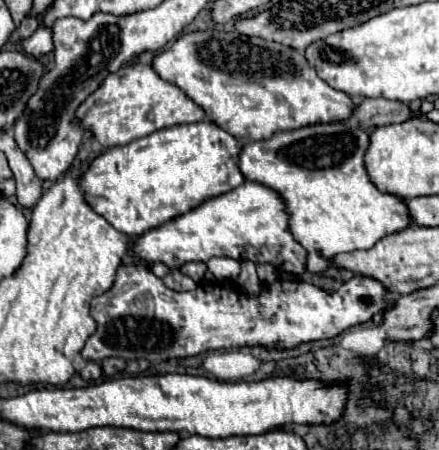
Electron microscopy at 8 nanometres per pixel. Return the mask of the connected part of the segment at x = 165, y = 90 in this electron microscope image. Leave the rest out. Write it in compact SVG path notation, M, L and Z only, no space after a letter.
M137 63L129 67L125 65L121 71L109 75L101 87L81 103L77 117L81 119L83 127L89 129L105 149L109 149L127 145L165 127L203 121L207 115L203 107L183 95L183 89L161 79L151 65Z

